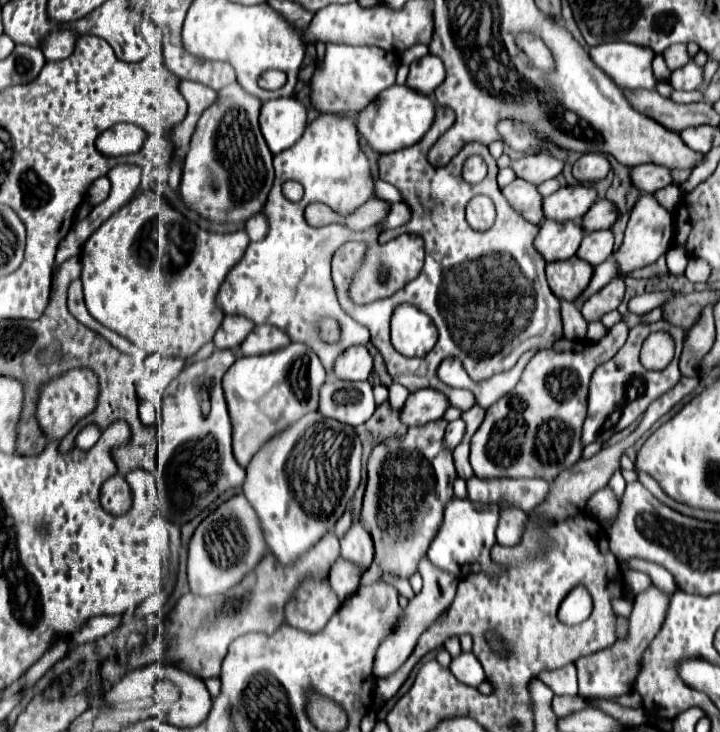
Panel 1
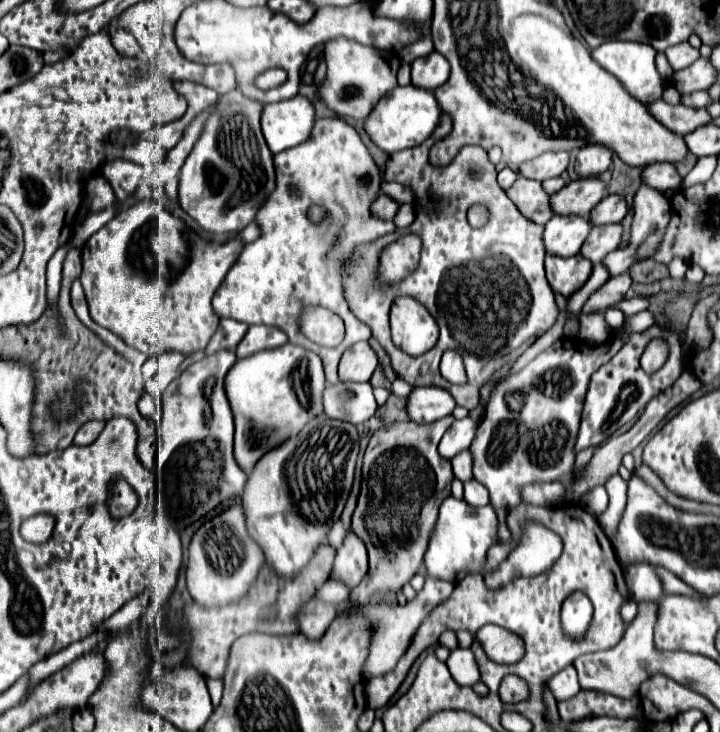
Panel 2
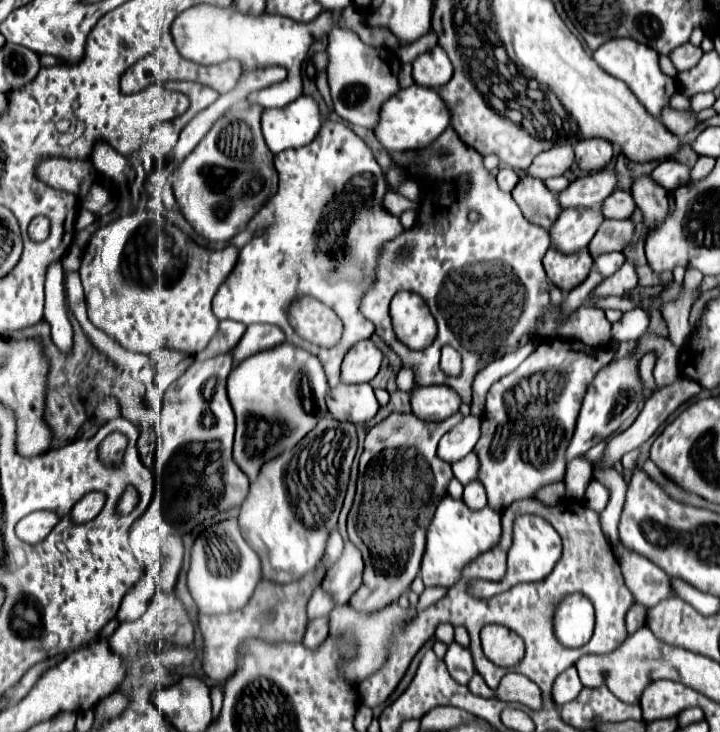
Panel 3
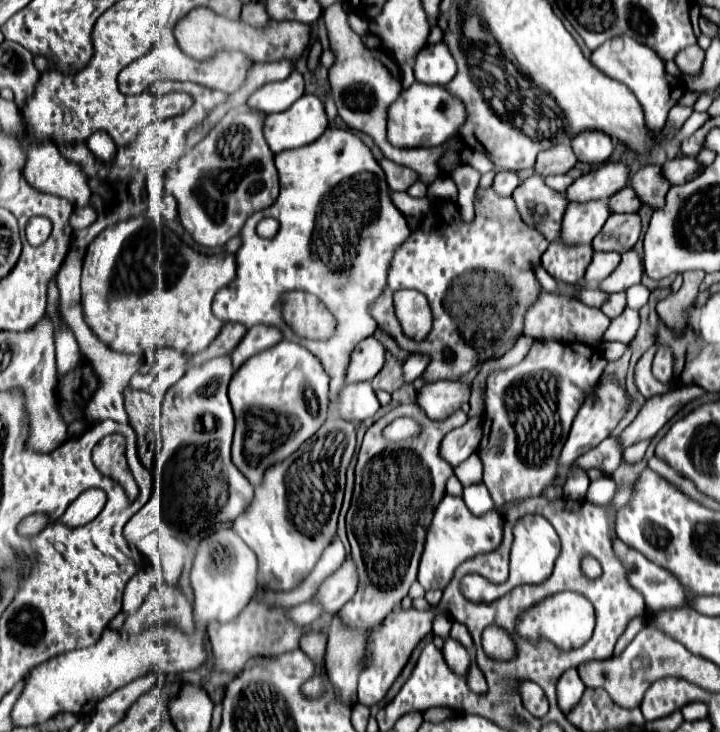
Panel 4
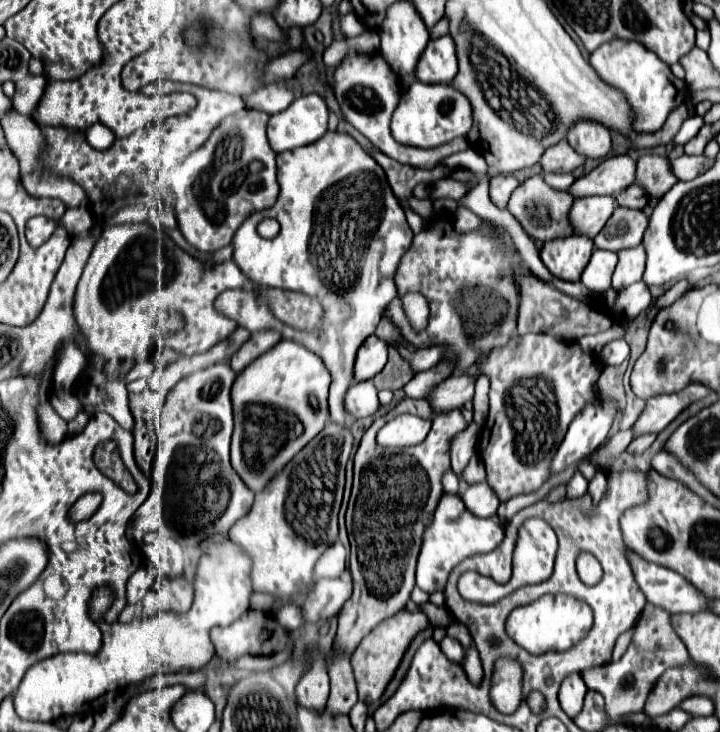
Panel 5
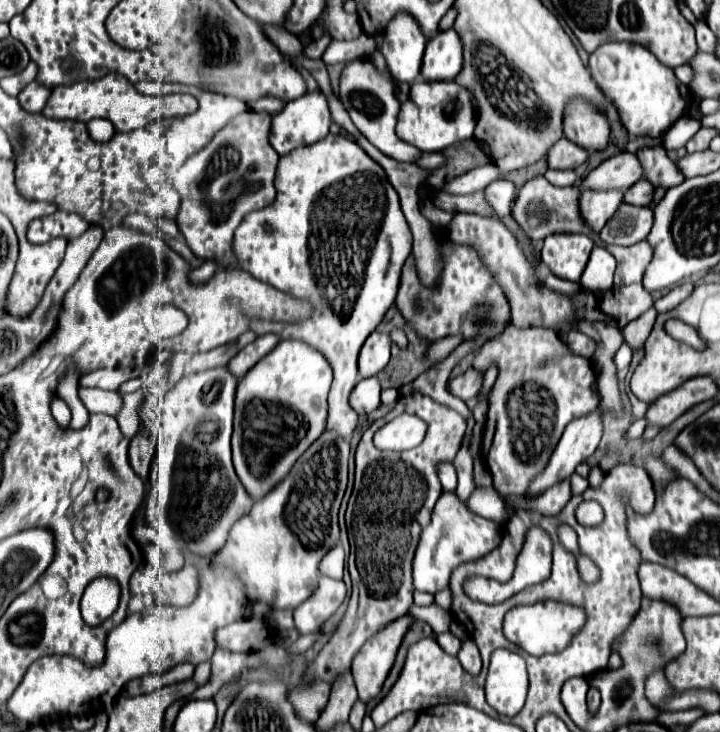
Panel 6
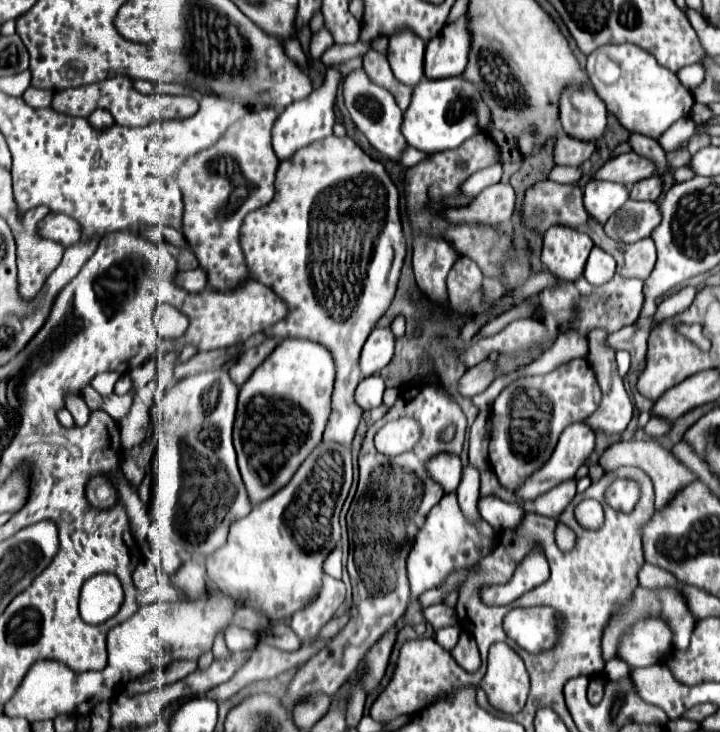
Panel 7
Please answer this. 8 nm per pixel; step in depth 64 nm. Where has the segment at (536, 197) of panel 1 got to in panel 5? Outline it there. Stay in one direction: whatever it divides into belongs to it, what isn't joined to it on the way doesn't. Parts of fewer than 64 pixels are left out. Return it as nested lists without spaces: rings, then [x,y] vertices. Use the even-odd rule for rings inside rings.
[[[536,174],[536,176],[528,178],[526,182],[522,182],[512,192],[512,198],[508,202],[508,210],[522,224],[526,234],[548,242],[548,240],[554,240],[554,238],[572,236],[572,228],[570,228],[570,222],[568,222],[568,208],[572,206],[572,202],[574,202],[574,198],[570,196],[570,192],[550,188],[544,182],[544,178],[540,174]]]

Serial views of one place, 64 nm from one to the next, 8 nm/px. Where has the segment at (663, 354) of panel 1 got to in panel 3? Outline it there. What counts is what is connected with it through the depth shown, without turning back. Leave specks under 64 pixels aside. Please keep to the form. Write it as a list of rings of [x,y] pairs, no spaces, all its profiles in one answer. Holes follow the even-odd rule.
[[[651,351],[646,353],[639,362],[639,372],[642,374],[642,380],[644,380],[644,384],[646,384],[648,394],[652,394],[652,392],[656,392],[656,390],[658,390],[658,388],[656,388],[656,384],[654,384],[653,377],[653,367],[655,366],[656,360],[656,353]]]

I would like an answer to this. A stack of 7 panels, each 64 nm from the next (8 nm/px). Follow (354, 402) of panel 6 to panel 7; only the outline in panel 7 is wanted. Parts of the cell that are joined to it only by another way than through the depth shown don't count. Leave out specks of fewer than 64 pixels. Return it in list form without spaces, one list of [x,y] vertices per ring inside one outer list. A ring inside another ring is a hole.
[[[372,374],[368,378],[364,378],[358,388],[356,388],[356,394],[354,394],[354,400],[356,404],[362,408],[362,410],[372,410],[376,406],[382,404],[382,394],[384,394],[384,380],[380,378],[380,374]]]

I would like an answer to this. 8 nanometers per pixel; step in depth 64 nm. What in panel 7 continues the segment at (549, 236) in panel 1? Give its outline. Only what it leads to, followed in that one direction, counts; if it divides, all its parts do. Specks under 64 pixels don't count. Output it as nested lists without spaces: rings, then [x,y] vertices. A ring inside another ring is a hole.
[[[588,182],[584,188],[584,208],[598,222],[606,220],[628,200],[628,190],[612,182]]]

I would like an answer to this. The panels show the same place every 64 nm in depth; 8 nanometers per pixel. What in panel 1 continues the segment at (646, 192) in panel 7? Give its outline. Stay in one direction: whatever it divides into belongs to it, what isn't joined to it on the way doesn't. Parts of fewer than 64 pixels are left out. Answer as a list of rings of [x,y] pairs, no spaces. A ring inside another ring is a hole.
[[[596,200],[592,204],[592,208],[586,212],[586,216],[582,218],[582,228],[586,232],[596,232],[596,230],[608,230],[618,218],[618,210],[612,202],[604,200]]]

